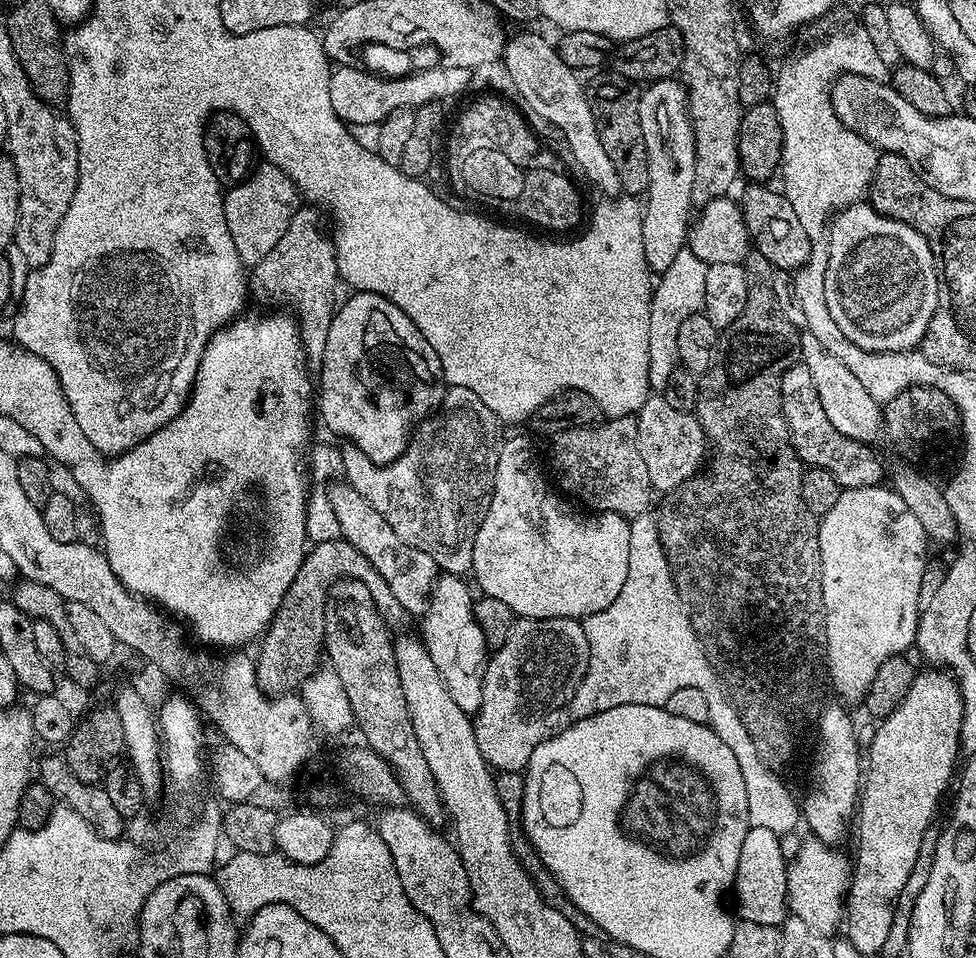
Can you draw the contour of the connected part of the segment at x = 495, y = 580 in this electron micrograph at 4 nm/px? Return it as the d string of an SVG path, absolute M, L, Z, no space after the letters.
M512 436L503 441L500 445L500 457L498 458L498 470L494 478L494 490L492 491L492 501L486 510L486 518L482 518L482 526L478 526L478 534L474 538L474 554L472 555L471 575L476 577L481 583L484 595L490 598L499 598L510 606L510 610L517 617L525 620L541 620L542 618L562 618L570 616L573 618L583 618L606 610L614 598L622 591L622 585L626 583L626 570L630 570L630 530L631 523L625 517L609 512L593 512L581 510L575 503L569 502L553 485L549 477L540 469L540 464L536 461L536 452L532 449L532 444L524 436Z

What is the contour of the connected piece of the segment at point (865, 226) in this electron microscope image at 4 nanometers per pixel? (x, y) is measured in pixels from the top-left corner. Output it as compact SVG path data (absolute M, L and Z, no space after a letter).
M857 202L844 207L831 217L826 228L826 239L828 241L828 261L826 262L826 306L830 306L830 314L834 317L834 323L838 330L854 346L858 346L867 352L910 352L913 351L927 337L928 327L937 308L942 304L942 272L938 267L938 256L927 238L912 225L895 220L889 216L883 216L877 208L872 207L868 202Z

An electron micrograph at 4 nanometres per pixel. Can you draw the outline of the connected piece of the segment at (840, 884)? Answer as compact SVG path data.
M815 838L803 841L800 852L791 859L788 868L788 906L791 915L800 917L806 926L815 932L830 936L841 925L844 916L844 903L851 883L851 861L836 852L831 845Z

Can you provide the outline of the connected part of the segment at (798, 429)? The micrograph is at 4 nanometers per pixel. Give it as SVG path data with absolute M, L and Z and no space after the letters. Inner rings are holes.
M803 362L790 366L780 379L780 401L782 414L788 423L790 442L798 454L801 465L809 468L828 470L840 484L841 489L874 488L885 479L886 468L880 465L873 449L866 444L854 442L854 438L846 438L830 426L830 418L822 410L822 402L818 402L818 394L814 390L814 378L810 378L810 370L806 370Z

